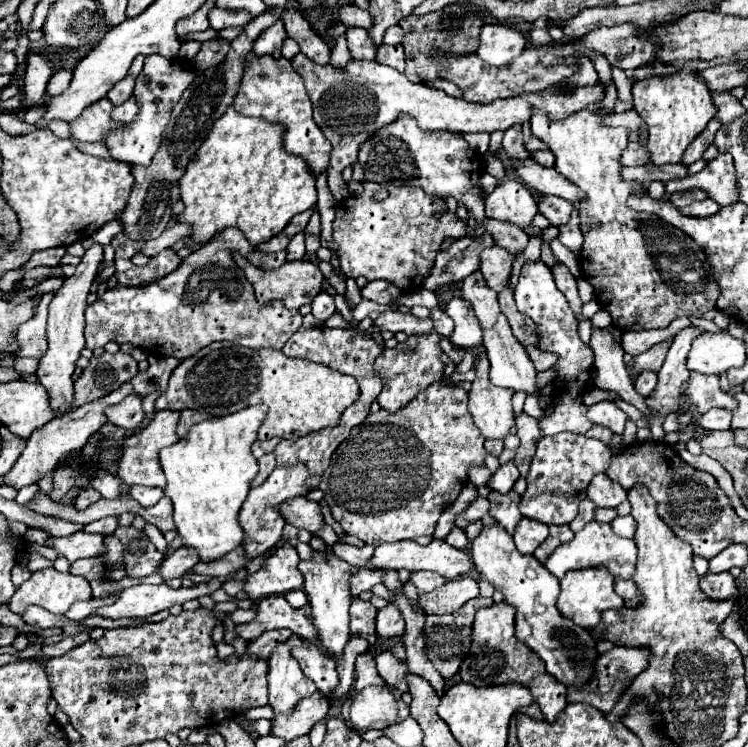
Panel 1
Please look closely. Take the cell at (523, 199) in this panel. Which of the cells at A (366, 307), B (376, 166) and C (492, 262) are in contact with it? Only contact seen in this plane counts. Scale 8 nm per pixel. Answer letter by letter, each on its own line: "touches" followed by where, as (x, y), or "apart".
A: apart
B: touches (500, 220)
C: apart

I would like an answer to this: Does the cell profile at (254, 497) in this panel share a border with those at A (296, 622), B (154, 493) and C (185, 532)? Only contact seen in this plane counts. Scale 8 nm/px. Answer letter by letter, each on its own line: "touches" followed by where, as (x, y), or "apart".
A: apart
B: apart
C: touches (238, 518)

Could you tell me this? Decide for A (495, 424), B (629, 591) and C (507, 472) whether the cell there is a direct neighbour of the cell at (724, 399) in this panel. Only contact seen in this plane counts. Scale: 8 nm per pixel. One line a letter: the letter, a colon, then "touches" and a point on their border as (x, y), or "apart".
A: apart
B: apart
C: apart

